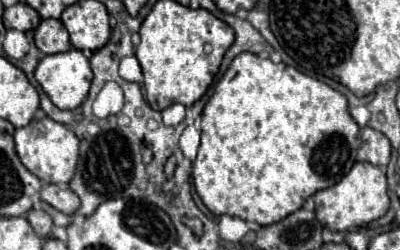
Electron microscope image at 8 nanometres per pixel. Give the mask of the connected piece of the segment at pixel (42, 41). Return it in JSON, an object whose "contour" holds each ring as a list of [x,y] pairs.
{"contour":[[[52,18],[40,22],[34,34],[34,42],[42,54],[62,54],[72,48],[68,40],[68,32],[64,30],[64,24]]]}

